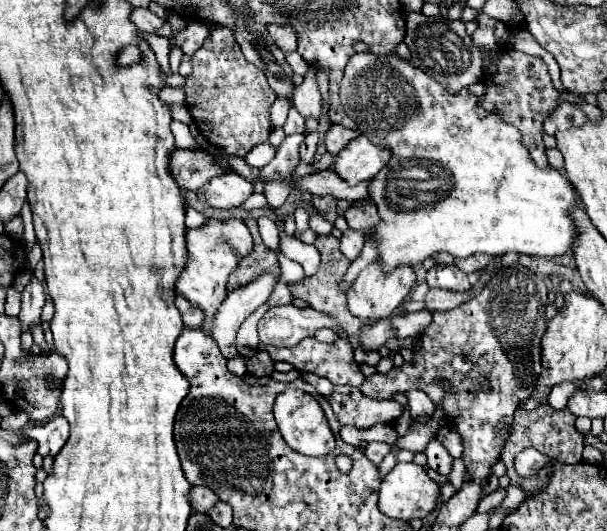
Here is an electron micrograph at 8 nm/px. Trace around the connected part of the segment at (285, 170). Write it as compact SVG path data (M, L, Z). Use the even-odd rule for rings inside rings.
M288 135L282 145L278 147L276 157L264 165L262 169L254 169L240 158L221 151L220 148L210 145L210 151L219 152L233 167L237 174L244 177L248 181L254 181L260 178L264 185L264 195L268 205L272 208L280 208L291 192L289 184L290 175L294 171L294 167L300 163L300 155L298 149L304 141L304 135Z

